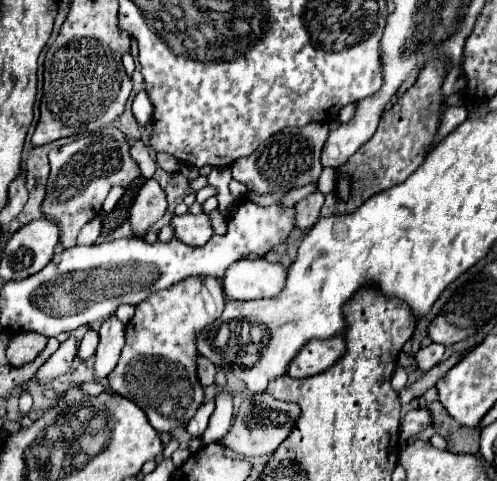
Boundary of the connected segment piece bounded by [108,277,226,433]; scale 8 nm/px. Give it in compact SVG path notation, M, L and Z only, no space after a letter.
M190 277L190 279L184 279L160 293L150 295L150 299L142 301L136 307L134 317L126 325L126 345L122 349L116 369L110 373L108 385L110 385L112 393L122 395L122 397L134 401L136 405L140 405L142 411L148 415L150 425L156 431L170 433L176 427L186 425L192 419L192 415L196 413L196 409L202 405L204 387L200 385L200 379L196 375L196 359L198 359L196 339L198 339L200 331L206 331L222 315L224 303L226 303L226 297L222 291L222 283L218 279Z

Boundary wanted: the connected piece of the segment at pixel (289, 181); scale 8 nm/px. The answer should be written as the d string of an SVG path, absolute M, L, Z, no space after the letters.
M308 123L306 127L286 127L284 131L278 131L270 139L266 139L252 155L236 159L230 165L232 179L246 183L246 187L256 193L272 193L278 189L290 191L294 187L314 183L318 181L322 171L320 151L326 137L328 137L326 123Z

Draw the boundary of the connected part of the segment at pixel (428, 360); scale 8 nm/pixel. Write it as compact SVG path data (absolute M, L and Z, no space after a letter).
M432 343L430 347L424 347L416 353L416 363L420 371L430 371L432 367L436 367L442 361L444 355L444 345L436 345Z

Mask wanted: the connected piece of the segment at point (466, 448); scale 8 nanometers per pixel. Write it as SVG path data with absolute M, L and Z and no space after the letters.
M460 427L450 433L448 449L454 453L472 453L476 455L480 449L480 431L476 427Z

